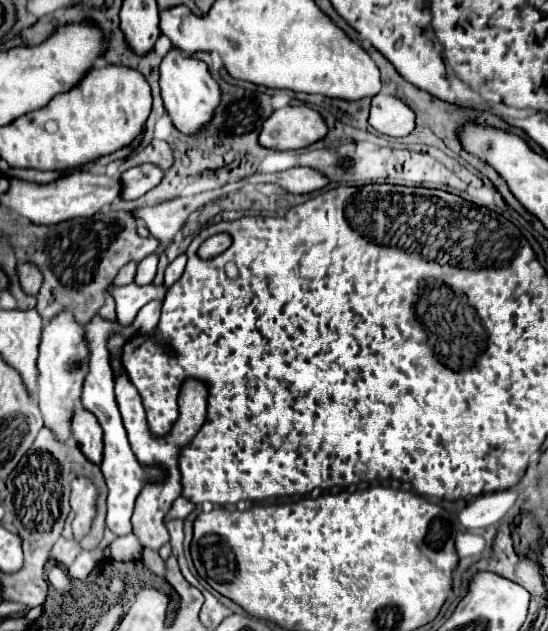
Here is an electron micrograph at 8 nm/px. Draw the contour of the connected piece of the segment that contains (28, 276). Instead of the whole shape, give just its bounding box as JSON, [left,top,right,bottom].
[16,264,40,296]

